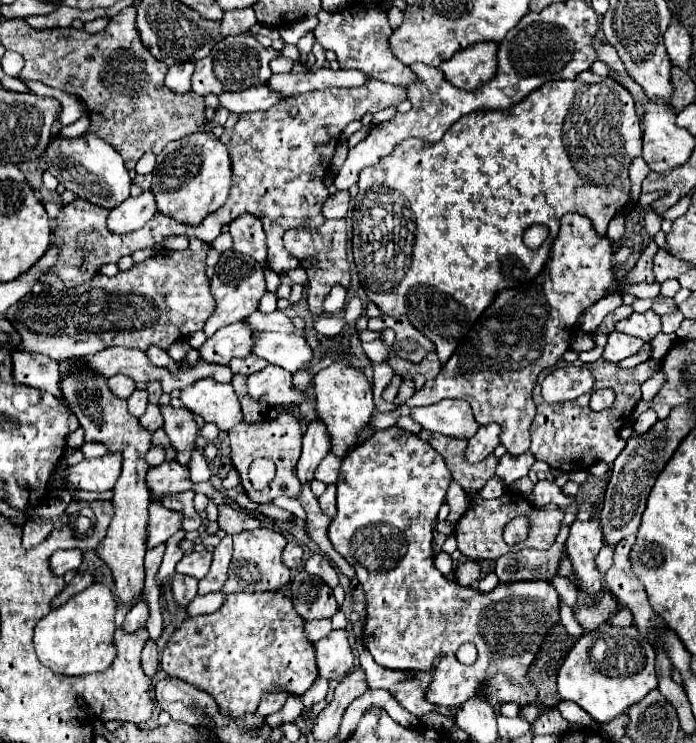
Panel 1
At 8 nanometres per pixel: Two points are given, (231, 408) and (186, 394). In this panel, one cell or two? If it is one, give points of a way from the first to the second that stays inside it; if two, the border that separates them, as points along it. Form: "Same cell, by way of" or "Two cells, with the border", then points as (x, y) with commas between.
Same cell, by way of (219, 401)

